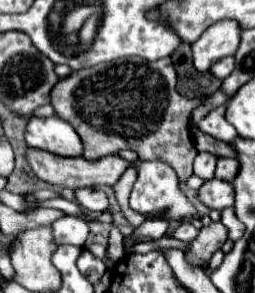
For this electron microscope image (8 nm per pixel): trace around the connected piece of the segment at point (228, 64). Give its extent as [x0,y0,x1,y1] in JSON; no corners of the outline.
[210,56,234,80]

